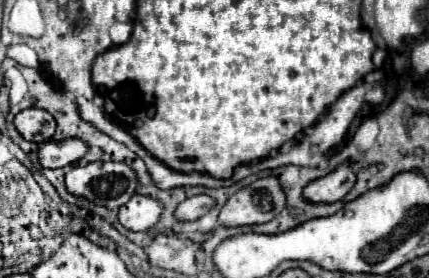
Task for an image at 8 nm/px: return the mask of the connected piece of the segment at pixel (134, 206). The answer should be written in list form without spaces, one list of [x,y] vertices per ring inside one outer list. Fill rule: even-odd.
[[[133,195],[127,205],[117,213],[121,225],[131,231],[145,231],[157,223],[161,215],[161,205],[145,195]]]

